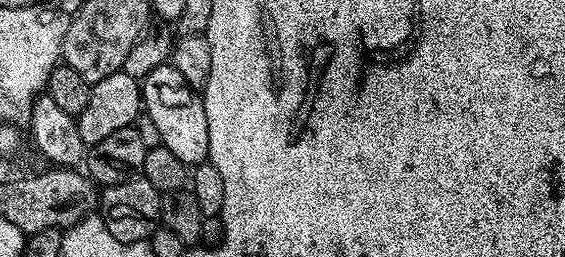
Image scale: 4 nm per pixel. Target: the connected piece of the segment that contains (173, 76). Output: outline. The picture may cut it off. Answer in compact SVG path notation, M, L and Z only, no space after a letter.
M171 63L149 71L149 75L141 78L141 88L145 115L157 127L161 145L169 147L169 151L189 167L204 164L208 160L209 123L205 123L202 96Z

